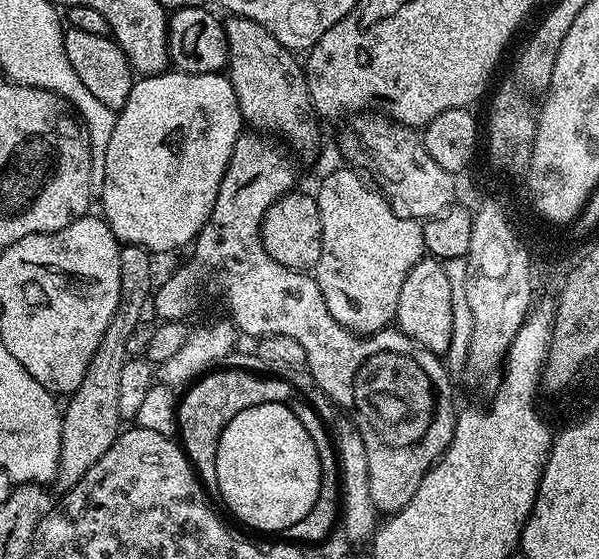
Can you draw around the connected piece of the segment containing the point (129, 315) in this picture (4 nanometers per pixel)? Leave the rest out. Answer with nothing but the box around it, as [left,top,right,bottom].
[58,244,152,480]

